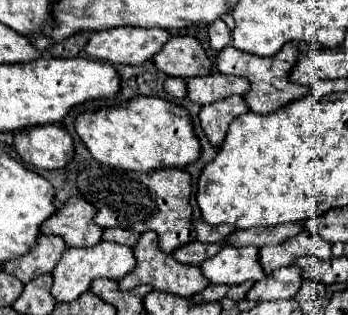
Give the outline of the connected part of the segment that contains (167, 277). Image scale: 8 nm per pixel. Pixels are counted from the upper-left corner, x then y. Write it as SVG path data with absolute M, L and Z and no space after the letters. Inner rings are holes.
M144 232L134 248L134 256L136 256L136 270L132 270L130 274L126 274L118 284L120 290L132 290L140 284L150 284L154 290L160 292L172 292L176 296L184 296L190 298L196 292L202 292L210 282L208 278L204 278L202 270L198 266L190 266L190 264L180 264L176 262L176 258L172 258L172 254L164 254L158 246L158 234L156 232Z

